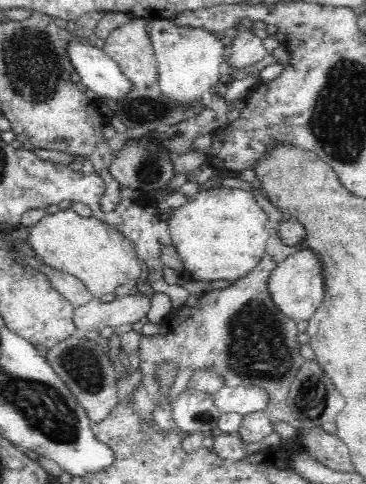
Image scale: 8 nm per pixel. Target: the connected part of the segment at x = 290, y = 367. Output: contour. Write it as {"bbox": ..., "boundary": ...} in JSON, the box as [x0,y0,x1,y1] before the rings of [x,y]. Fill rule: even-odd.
{"bbox":[136,253,305,442],"boundary":[[[264,253],[258,265],[246,275],[238,278],[233,284],[225,289],[212,290],[207,294],[199,297],[195,306],[182,306],[172,308],[168,315],[160,324],[159,334],[147,337],[141,333],[139,349],[140,362],[139,369],[143,374],[142,381],[139,383],[136,393],[136,408],[138,414],[143,417],[153,418],[153,412],[160,401],[160,392],[158,384],[155,383],[154,375],[156,369],[171,361],[177,365],[177,369],[192,370],[202,369],[202,367],[213,367],[228,385],[259,385],[271,393],[271,400],[268,411],[264,413],[254,413],[243,417],[241,429],[238,431],[244,441],[254,442],[262,441],[264,437],[274,431],[273,424],[278,421],[287,422],[294,427],[297,432],[300,431],[301,425],[296,422],[289,409],[288,396],[296,375],[305,359],[300,355],[301,345],[298,342],[298,328],[296,321],[287,317],[276,306],[269,291],[270,275],[277,268],[276,261]]]}

